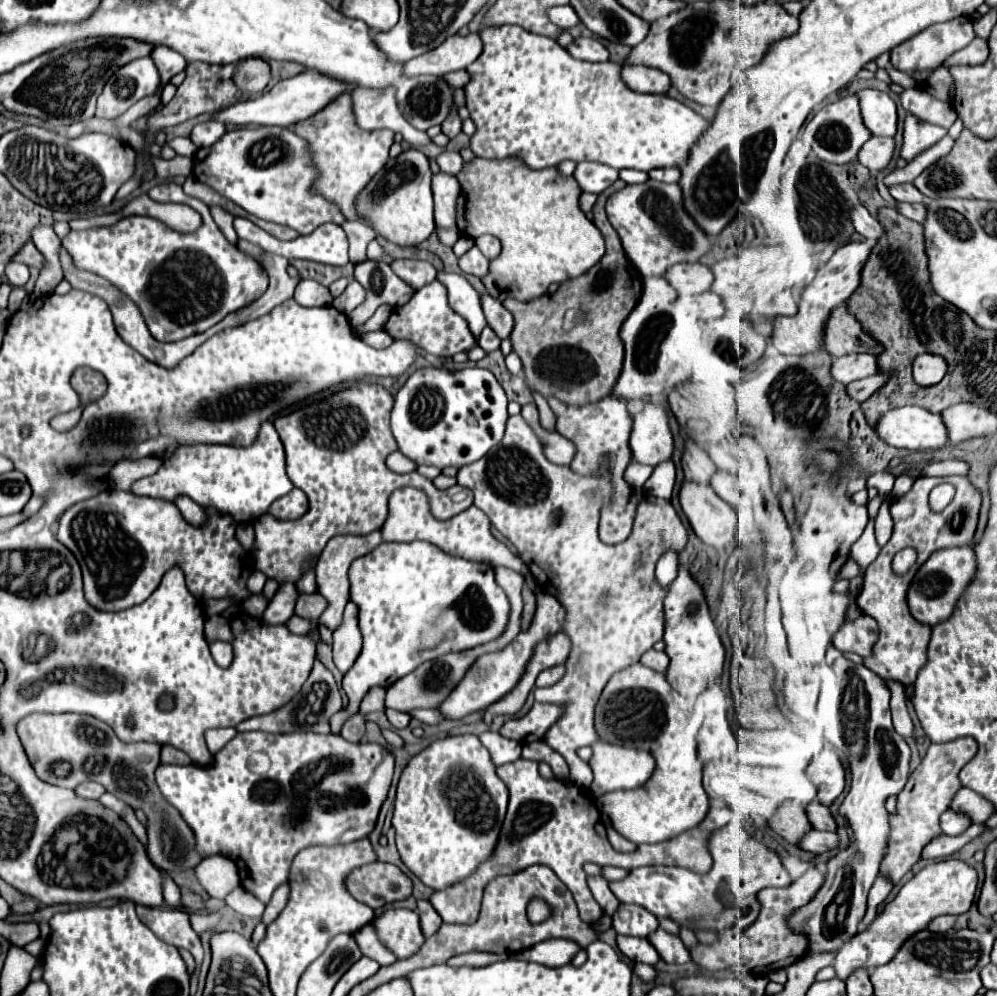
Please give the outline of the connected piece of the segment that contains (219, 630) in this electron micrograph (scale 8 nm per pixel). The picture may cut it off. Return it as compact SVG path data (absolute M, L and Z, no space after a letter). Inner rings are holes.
M209 616L205 620L205 638L211 642L211 640L225 640L225 642L231 642L233 634L231 634L231 628L229 628L229 622L223 618L223 616Z

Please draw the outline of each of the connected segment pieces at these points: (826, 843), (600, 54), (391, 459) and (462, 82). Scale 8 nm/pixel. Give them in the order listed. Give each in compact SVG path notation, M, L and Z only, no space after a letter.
M811 830L799 844L799 848L815 854L829 852L837 846L839 846L839 836L835 832L819 832L819 830Z
M577 38L569 48L567 48L575 58L587 60L587 62L607 62L609 60L609 50L593 38Z
M393 452L393 454L387 456L387 468L393 470L393 472L397 472L397 474L409 474L409 472L413 472L417 466L415 466L415 462L411 462L409 458L405 458L401 452Z
M461 70L461 72L451 72L451 74L445 74L443 76L453 88L465 88L469 84L469 72L467 70Z

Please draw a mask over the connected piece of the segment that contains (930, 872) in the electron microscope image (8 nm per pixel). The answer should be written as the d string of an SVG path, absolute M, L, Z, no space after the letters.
M941 860L931 862L919 870L897 894L893 902L867 926L863 932L855 934L843 948L837 950L835 974L839 980L847 980L859 968L877 968L887 964L899 950L899 946L915 932L927 928L927 924L943 914L963 914L971 908L977 890L977 872L963 860Z

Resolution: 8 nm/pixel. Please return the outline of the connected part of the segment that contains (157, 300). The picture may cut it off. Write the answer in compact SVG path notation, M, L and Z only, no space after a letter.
M173 182L155 186L149 190L149 196L155 202L183 202L195 208L203 216L201 228L191 234L179 234L161 220L129 216L115 226L83 232L71 230L63 238L63 246L71 254L77 270L87 270L109 280L139 306L153 338L159 342L175 342L205 332L229 312L247 306L267 290L269 280L265 270L225 240L207 204L189 198L183 188Z

